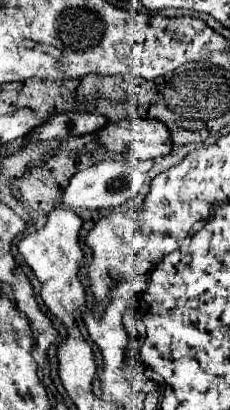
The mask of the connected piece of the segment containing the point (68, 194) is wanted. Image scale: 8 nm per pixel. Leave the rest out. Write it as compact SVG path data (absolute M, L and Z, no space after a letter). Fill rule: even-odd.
M106 160L98 162L86 170L76 172L68 186L62 190L62 206L68 210L76 208L88 208L88 210L98 210L98 208L114 208L124 204L126 200L132 200L144 186L146 174L152 168L152 160Z

